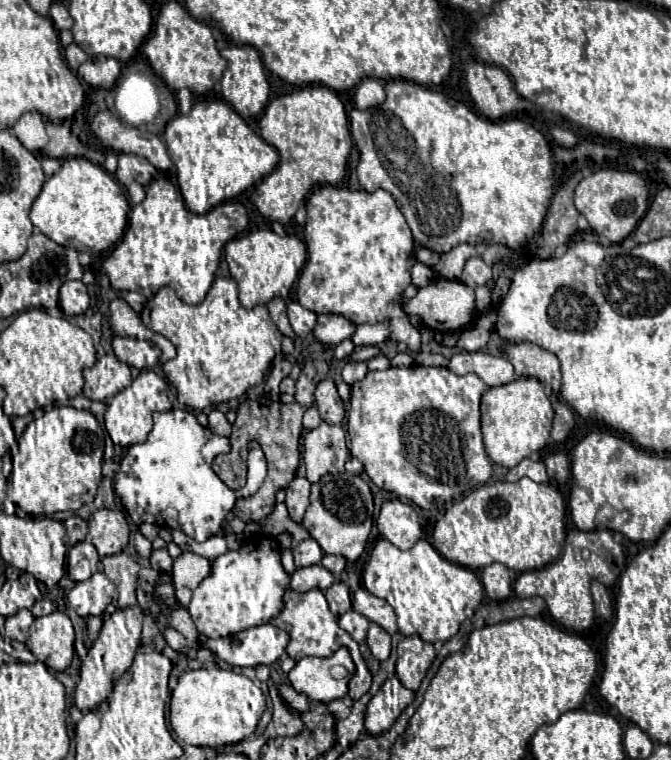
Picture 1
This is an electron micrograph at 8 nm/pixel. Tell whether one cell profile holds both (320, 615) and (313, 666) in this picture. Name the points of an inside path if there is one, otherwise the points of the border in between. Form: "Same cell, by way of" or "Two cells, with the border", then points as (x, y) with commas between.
Two cells, with the border (297, 662), (309, 656), (329, 657), (340, 647), (345, 647), (350, 652), (355, 665), (355, 672), (353, 672), (348, 683), (348, 694)

